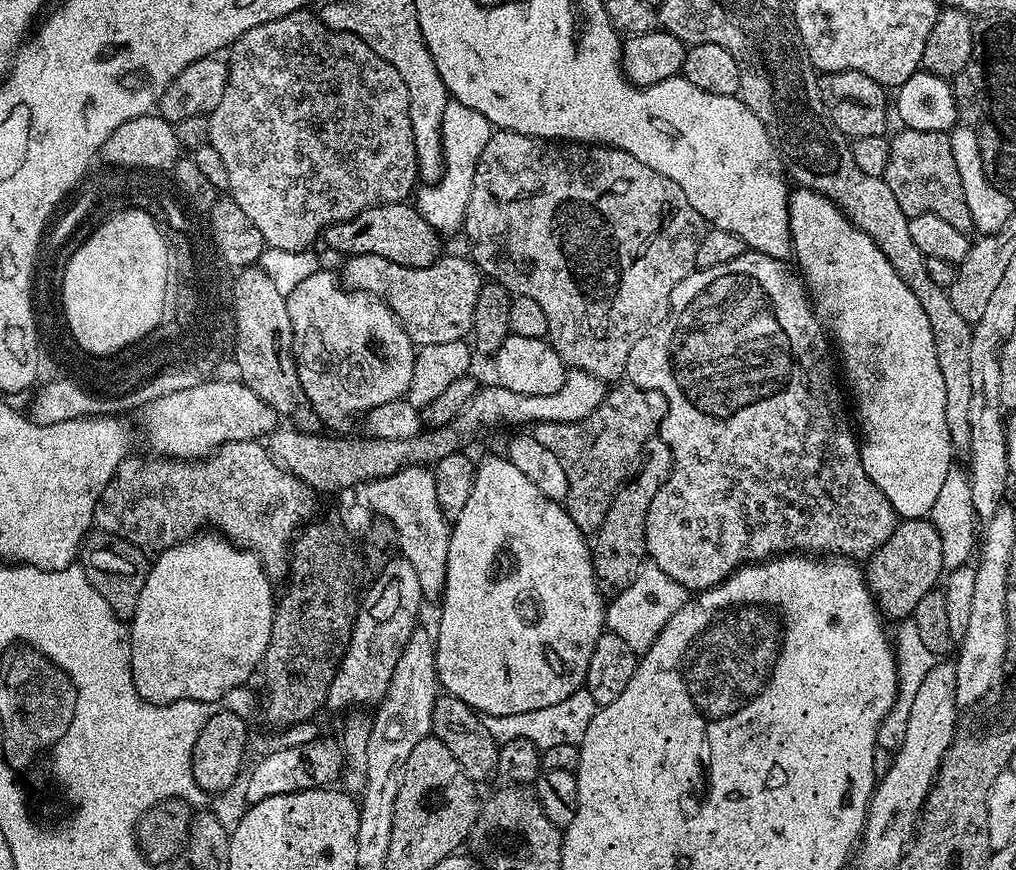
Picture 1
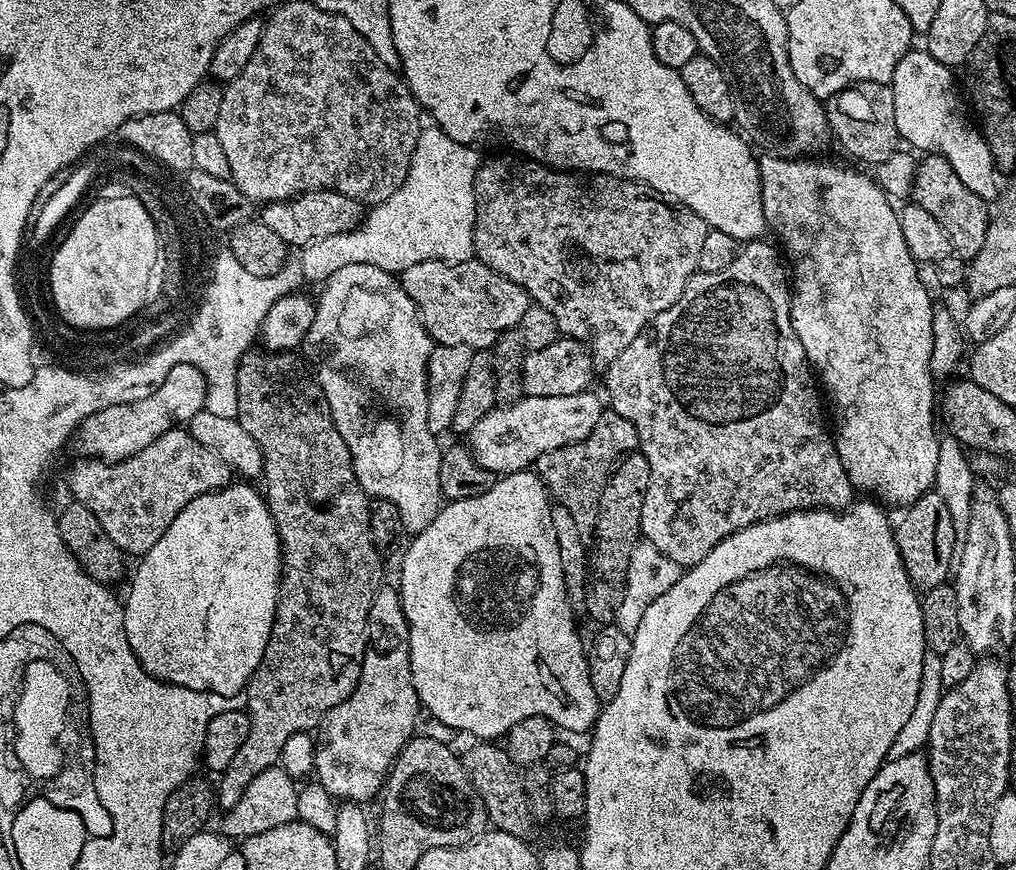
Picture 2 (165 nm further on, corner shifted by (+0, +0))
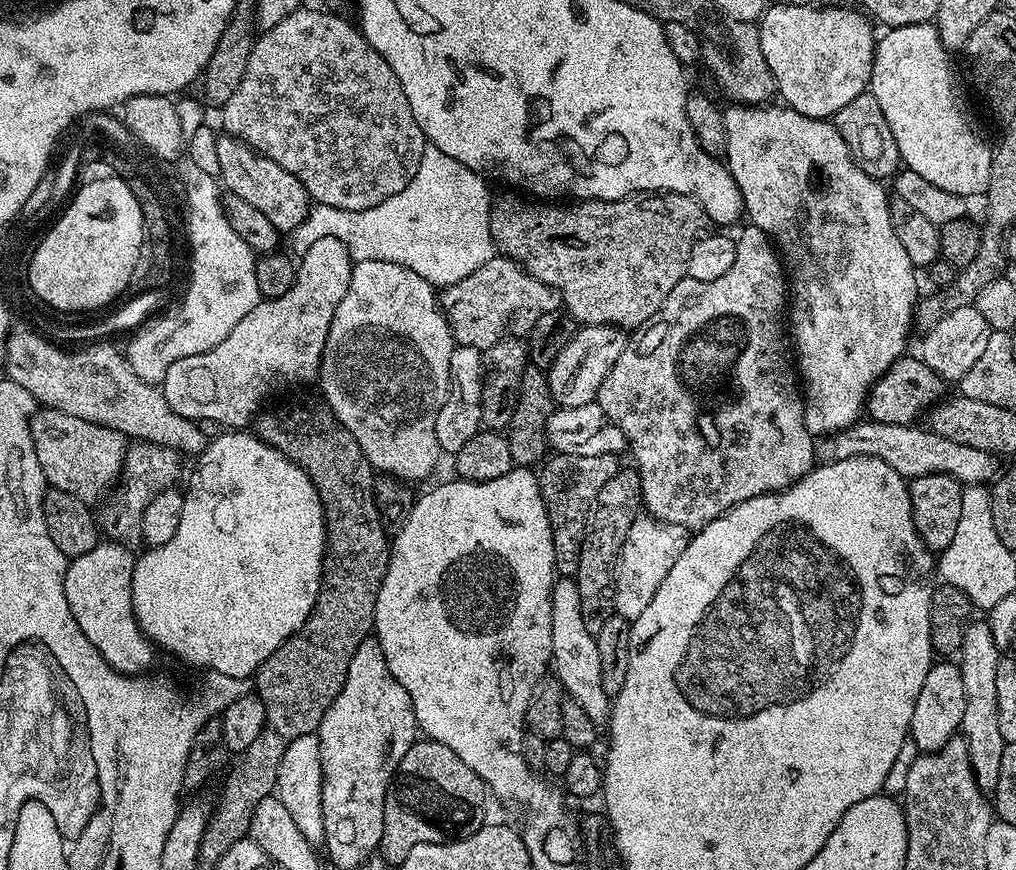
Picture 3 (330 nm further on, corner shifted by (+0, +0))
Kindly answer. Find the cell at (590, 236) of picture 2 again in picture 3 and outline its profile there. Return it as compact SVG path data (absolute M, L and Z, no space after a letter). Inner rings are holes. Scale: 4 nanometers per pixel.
M644 194L639 198L625 198L622 200L577 200L575 202L533 202L523 195L520 196L504 196L501 200L497 199L492 205L490 234L492 235L495 251L501 256L509 256L511 260L515 260L516 263L523 266L530 275L538 278L538 282L553 288L563 311L567 312L580 326L585 324L609 324L611 328L633 330L632 328L637 327L636 329L639 329L641 326L647 325L666 302L670 290L674 290L674 286L678 286L678 282L687 277L690 250L696 239L705 231L704 224L709 223L708 216L693 196Z

